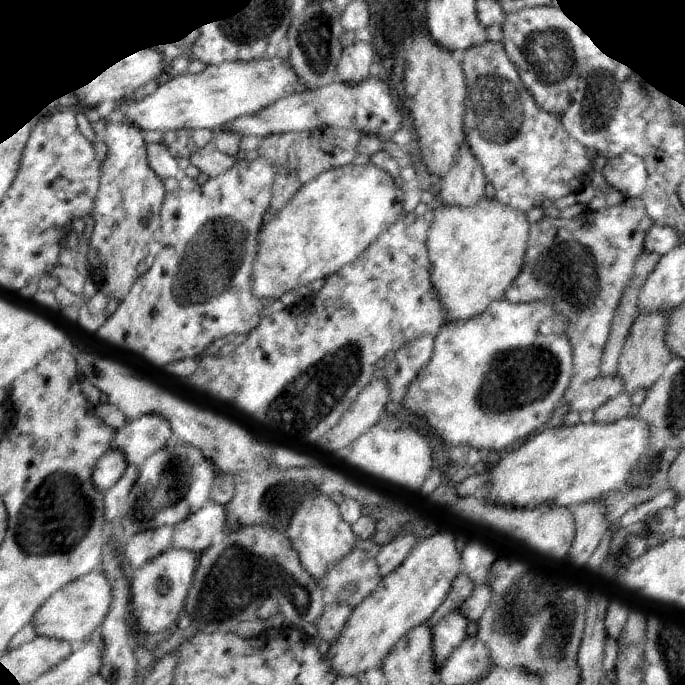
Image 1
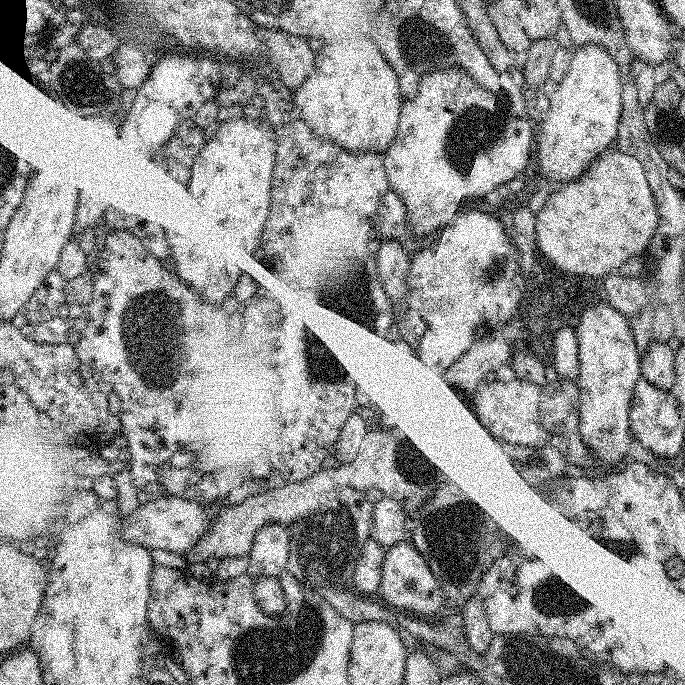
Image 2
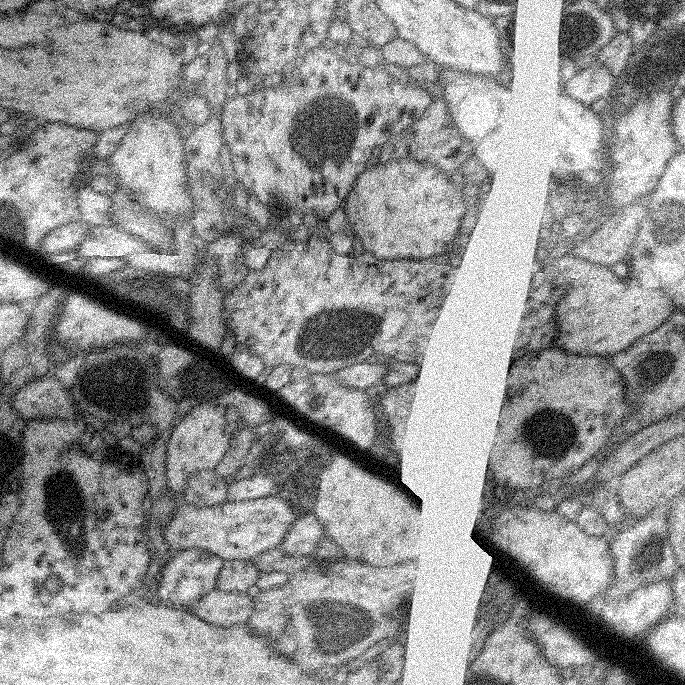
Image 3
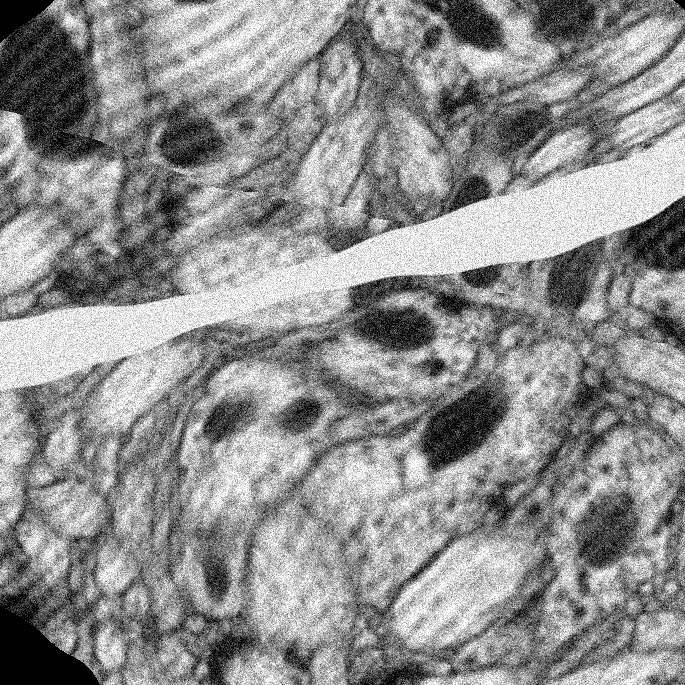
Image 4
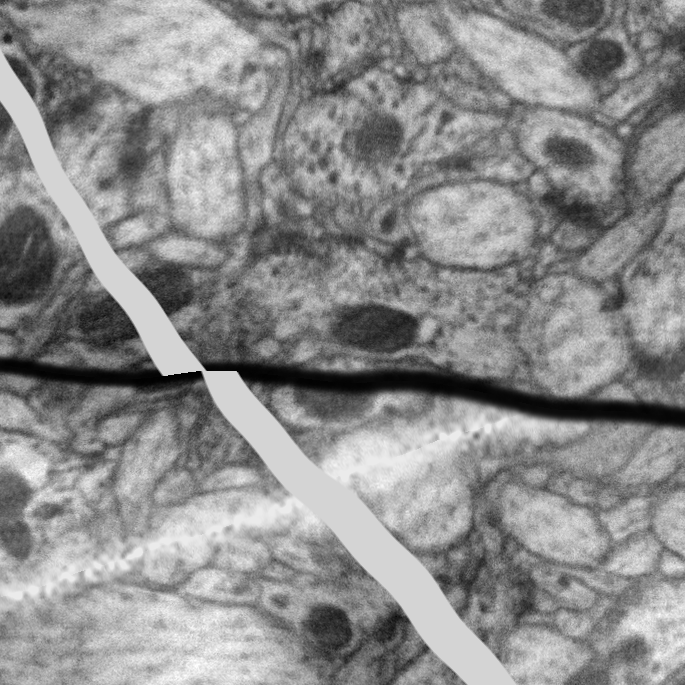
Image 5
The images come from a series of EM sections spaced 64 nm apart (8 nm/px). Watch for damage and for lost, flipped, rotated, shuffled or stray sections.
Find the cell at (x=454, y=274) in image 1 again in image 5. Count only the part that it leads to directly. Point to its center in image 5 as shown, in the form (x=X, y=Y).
(x=576, y=341)

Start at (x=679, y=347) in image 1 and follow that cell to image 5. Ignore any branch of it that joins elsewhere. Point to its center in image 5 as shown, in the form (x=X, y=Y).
(x=684, y=521)

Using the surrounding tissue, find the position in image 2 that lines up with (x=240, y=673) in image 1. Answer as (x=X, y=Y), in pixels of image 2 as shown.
(x=523, y=584)

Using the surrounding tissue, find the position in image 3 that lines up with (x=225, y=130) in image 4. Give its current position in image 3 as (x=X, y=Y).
(x=309, y=619)

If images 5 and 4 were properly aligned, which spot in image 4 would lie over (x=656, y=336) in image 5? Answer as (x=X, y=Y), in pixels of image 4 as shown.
(x=245, y=668)

